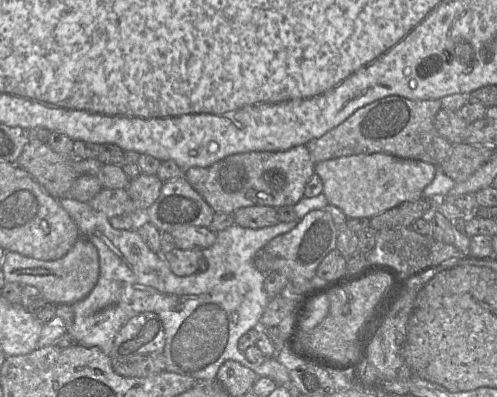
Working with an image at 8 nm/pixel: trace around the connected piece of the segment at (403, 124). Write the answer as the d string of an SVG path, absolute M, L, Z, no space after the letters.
M388 95L358 108L340 124L305 145L315 164L348 155L386 153L440 167L453 147L453 144L438 133L434 125L435 116L441 108L440 99L413 100Z

